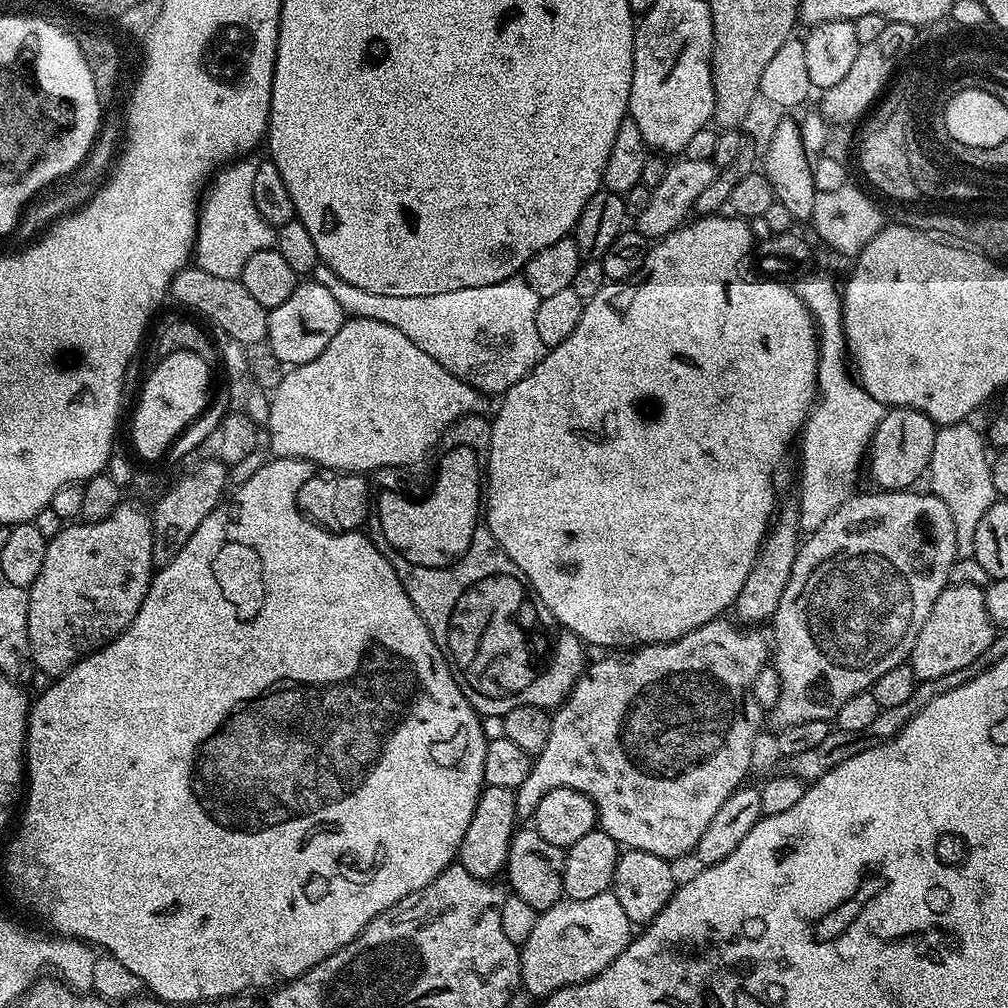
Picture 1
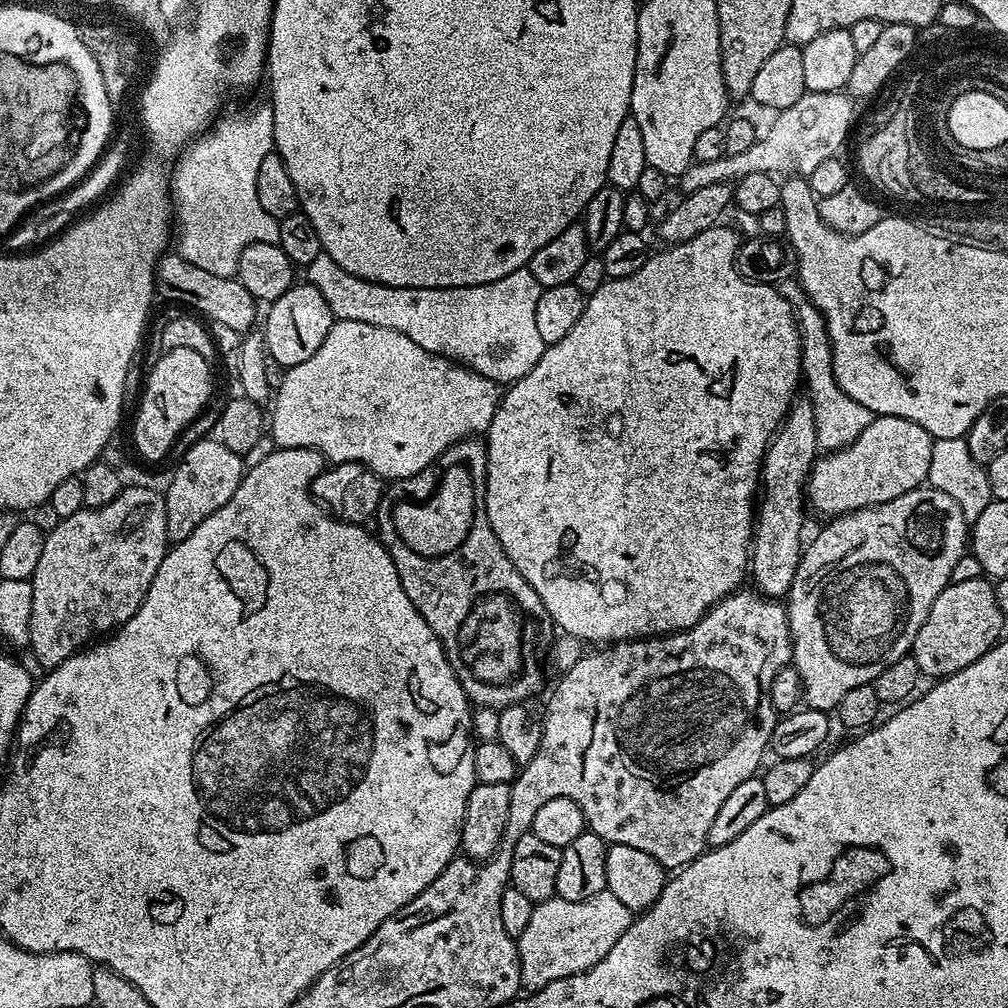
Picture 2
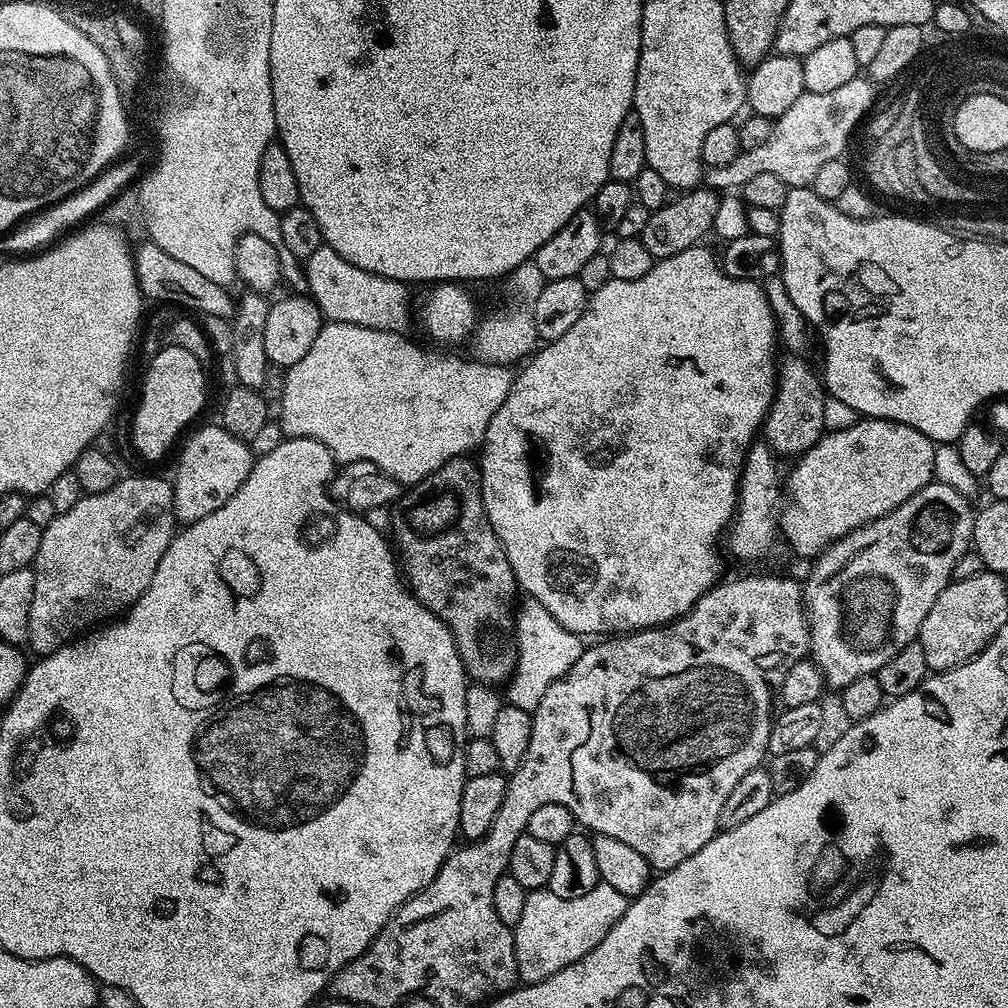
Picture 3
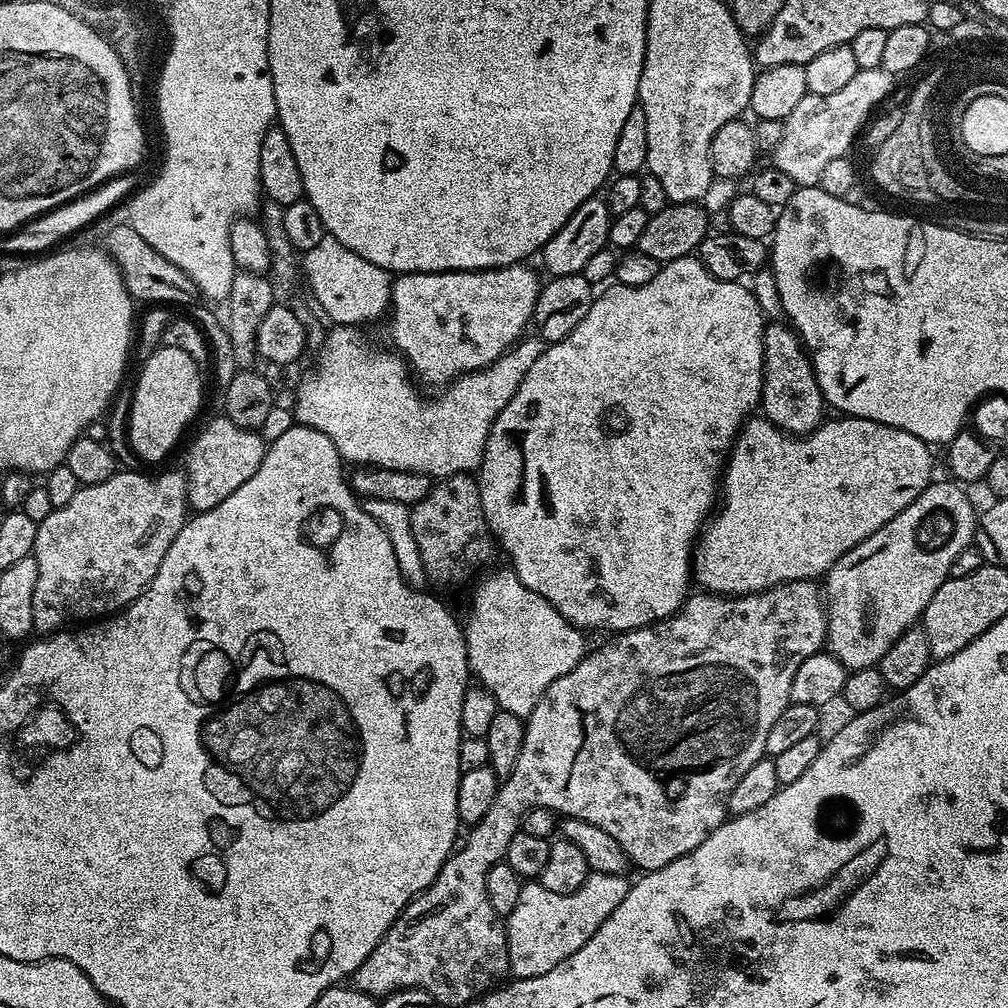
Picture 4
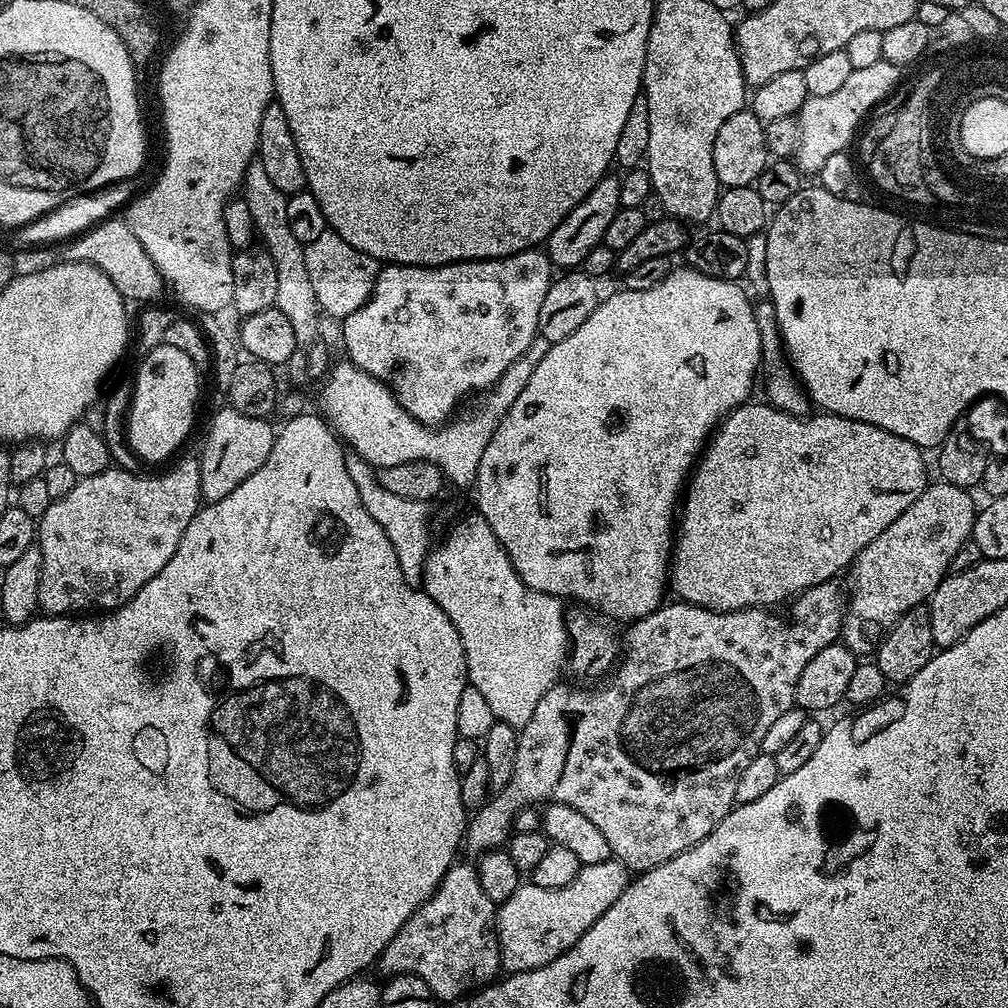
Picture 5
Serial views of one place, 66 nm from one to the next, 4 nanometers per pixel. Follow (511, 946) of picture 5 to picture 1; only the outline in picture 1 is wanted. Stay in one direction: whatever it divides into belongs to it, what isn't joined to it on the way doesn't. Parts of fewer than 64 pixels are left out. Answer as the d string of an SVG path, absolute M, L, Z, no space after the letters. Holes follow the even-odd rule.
M611 890L602 894L594 894L594 898L585 900L561 899L559 904L543 909L534 922L534 930L530 938L520 948L520 979L523 991L528 991L535 998L549 996L567 984L580 984L583 980L593 980L626 946L634 935L634 925L626 918L626 910L622 910L622 902Z

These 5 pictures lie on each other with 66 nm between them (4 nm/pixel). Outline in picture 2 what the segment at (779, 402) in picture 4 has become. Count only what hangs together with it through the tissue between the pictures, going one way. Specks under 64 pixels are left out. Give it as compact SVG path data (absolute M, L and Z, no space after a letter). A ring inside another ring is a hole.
M811 399L793 400L764 452L762 495L759 497L758 511L754 516L750 545L750 580L756 583L753 584L755 591L762 596L787 597L794 582L794 574L800 565L802 541L805 539L806 485L812 475L812 466L818 459L819 445Z

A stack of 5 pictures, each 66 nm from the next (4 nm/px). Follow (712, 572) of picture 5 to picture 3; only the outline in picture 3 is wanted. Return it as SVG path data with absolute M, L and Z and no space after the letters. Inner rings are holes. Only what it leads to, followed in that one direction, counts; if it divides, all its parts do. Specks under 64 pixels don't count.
M871 418L857 419L855 424L849 428L838 428L825 431L824 437L815 444L810 450L806 450L803 456L795 461L796 464L788 472L788 501L784 504L784 509L780 512L780 528L784 531L784 540L800 556L815 558L820 555L824 549L829 548L835 540L841 540L846 534L850 534L856 528L864 524L874 522L882 518L890 510L902 506L918 490L922 490L926 485L933 483L934 456L937 445L926 434L914 430L914 426L906 426L902 422L890 422L889 420L873 420ZM764 442L753 443L744 460L744 473L740 475L738 507L726 532L727 551L729 548L740 560L760 560L776 544L776 503L780 500L776 463L776 453Z

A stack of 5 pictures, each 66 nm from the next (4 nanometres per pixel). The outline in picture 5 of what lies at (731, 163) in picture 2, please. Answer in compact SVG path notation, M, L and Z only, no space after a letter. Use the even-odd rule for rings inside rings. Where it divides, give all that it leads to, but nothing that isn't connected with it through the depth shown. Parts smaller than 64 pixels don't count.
M889 60L874 62L874 66L866 66L866 70L852 69L850 78L835 94L824 97L809 96L798 113L800 121L800 147L794 153L794 163L801 173L819 173L820 167L826 163L830 154L845 151L848 143L856 136L856 127L864 120L864 115L879 100L884 100L892 92L892 87L900 80L901 65L891 64Z

